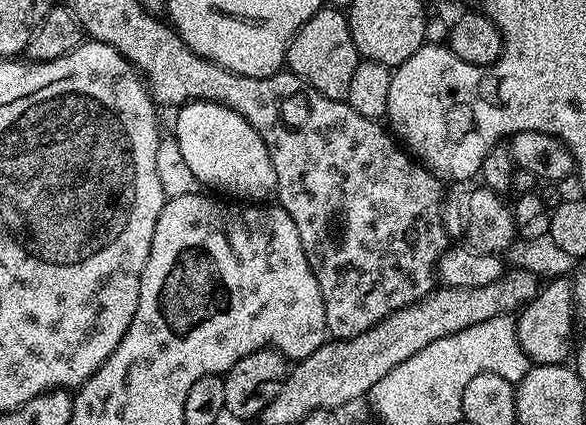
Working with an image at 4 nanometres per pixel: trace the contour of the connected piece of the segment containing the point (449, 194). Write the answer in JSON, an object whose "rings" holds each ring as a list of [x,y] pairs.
{"rings":[[[470,182],[453,183],[445,191],[442,204],[442,223],[447,235],[455,243],[465,244],[473,250],[485,254],[501,255],[502,250],[516,242],[514,228],[514,212],[509,201],[505,202],[503,195],[497,190],[491,190],[485,184],[474,186]]]}

